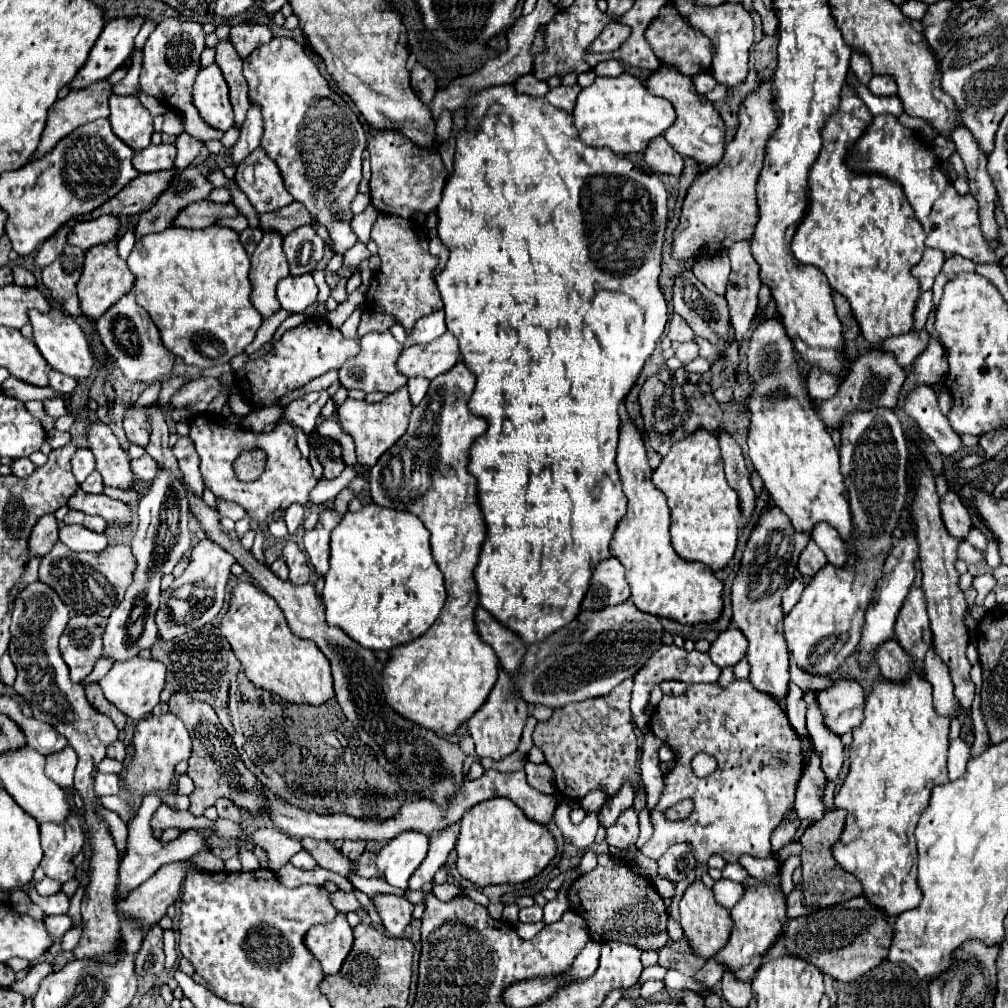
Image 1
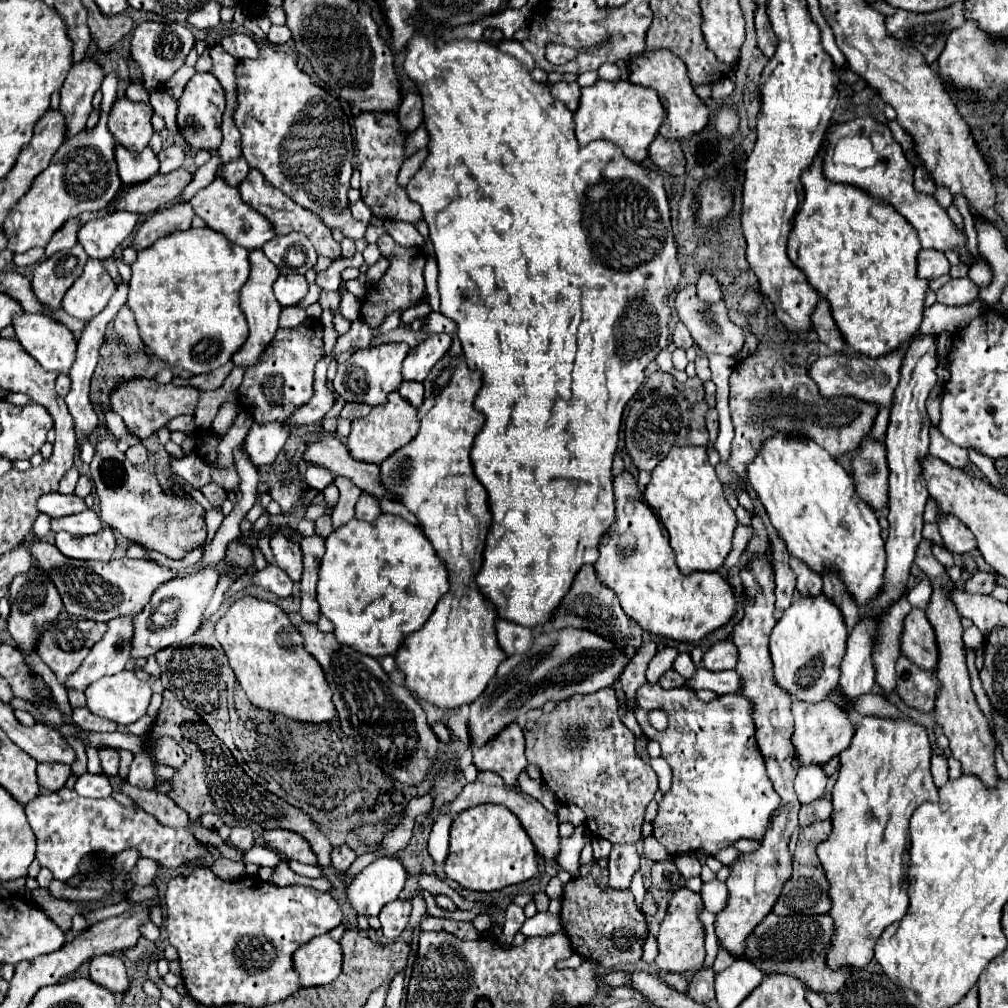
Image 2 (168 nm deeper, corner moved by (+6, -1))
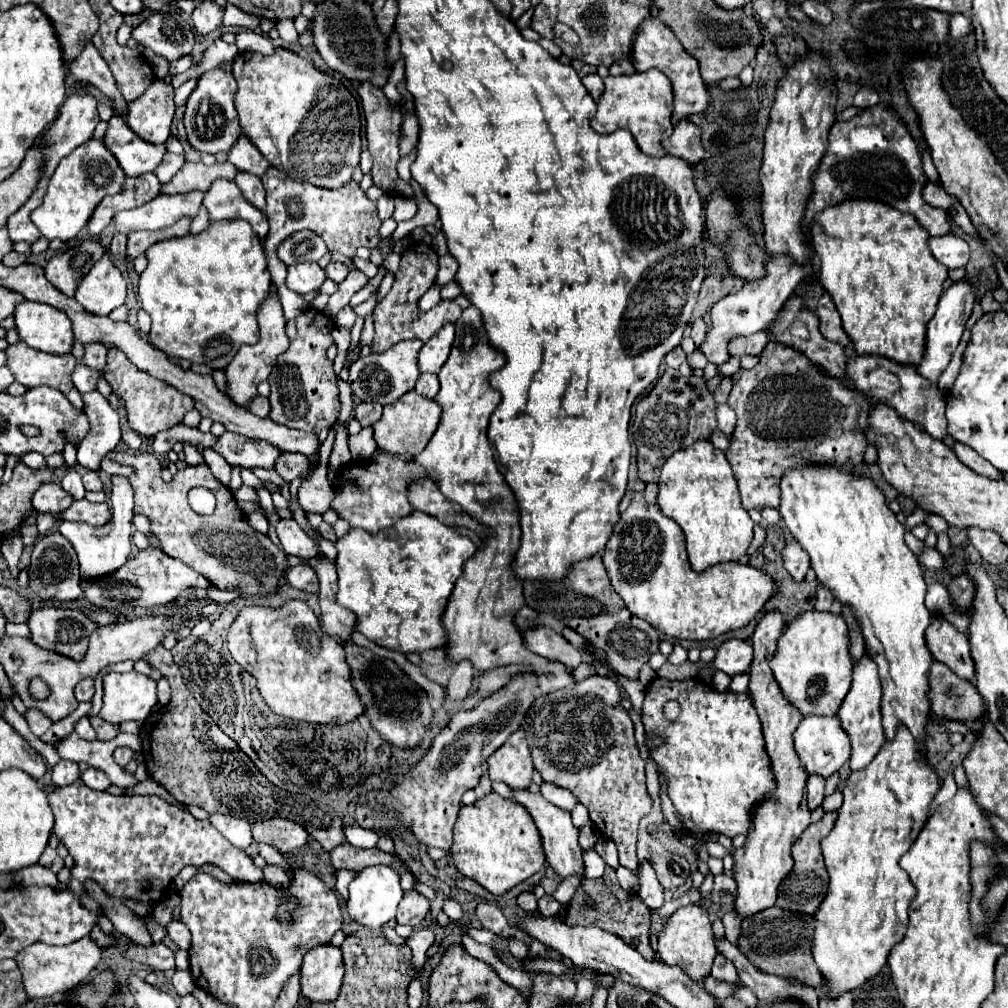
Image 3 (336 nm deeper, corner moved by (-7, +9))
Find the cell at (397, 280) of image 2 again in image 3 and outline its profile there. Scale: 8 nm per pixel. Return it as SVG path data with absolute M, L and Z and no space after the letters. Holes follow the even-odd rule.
M415 242L413 246L409 246L403 256L401 256L401 268L395 274L395 282L391 292L377 304L377 308L373 310L373 322L375 322L375 340L371 344L371 352L381 354L387 348L391 348L393 344L401 342L401 340L411 340L417 338L421 342L427 342L433 334L415 334L413 324L417 322L417 318L421 316L421 312L417 310L417 302L419 298L433 286L437 276L437 252L427 246L427 244L419 244Z

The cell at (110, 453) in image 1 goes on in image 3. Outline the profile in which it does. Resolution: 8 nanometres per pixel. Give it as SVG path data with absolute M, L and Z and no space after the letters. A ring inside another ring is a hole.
M117 452L111 456L111 460L119 464L129 464L135 468L135 474L129 476L133 490L135 490L135 512L145 514L151 520L151 534L159 540L159 550L171 558L183 560L187 566L201 572L207 580L211 580L213 586L219 590L237 590L241 598L251 596L267 596L279 590L281 584L285 584L285 572L287 572L287 554L271 542L269 536L255 532L245 512L213 512L211 516L201 516L195 512L179 512L179 488L191 488L191 486L205 486L205 488L225 488L209 470L207 464L199 466L187 466L185 470L179 470L173 478L173 482L163 482L161 478L161 464L155 458L143 458L153 454L121 454Z

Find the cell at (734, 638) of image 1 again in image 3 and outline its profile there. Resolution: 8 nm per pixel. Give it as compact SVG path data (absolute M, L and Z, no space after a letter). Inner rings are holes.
M725 640L713 660L713 670L721 670L729 676L745 674L749 670L749 664L753 660L753 648L747 640Z

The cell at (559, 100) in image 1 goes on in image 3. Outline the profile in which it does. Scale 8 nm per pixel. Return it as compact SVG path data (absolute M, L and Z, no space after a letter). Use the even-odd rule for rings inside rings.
M587 74L587 76L583 78L583 86L587 88L587 92L591 94L593 100L599 100L601 94L603 94L603 90L605 90L603 80L601 80L597 74Z

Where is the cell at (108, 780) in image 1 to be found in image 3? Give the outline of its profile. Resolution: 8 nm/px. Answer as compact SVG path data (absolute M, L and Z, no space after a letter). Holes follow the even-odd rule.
M87 768L83 774L81 774L81 780L85 786L89 786L91 790L105 790L111 786L109 778L105 776L105 772L101 770L95 770L95 768Z

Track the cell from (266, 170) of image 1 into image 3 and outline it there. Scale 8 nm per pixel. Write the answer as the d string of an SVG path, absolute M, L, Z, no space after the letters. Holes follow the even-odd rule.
M269 168L261 180L267 190L267 220L269 220L269 234L265 238L265 256L267 256L267 268L271 272L271 278L275 280L275 284L279 284L279 290L285 290L287 286L283 284L285 264L279 262L277 258L277 246L281 240L285 240L297 230L315 232L317 236L325 240L329 250L337 250L345 254L347 258L353 258L359 246L365 246L365 248L379 246L381 220L377 218L377 208L355 180L347 182L339 190L329 190L329 188L319 188L307 182L301 184L301 182L289 180L277 168Z

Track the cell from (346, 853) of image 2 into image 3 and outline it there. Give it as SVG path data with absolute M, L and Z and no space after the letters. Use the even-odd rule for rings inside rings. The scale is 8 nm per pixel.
M341 844L337 848L331 850L331 866L335 870L353 870L353 872L361 872L367 866L375 866L375 864L387 864L391 866L395 862L395 858L391 854L381 852L379 848L371 848L371 850L363 850L363 848L355 848L351 844Z

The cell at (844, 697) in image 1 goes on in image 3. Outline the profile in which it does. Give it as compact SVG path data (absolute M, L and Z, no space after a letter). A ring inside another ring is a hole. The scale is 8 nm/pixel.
M807 716L801 720L799 728L795 730L795 750L809 774L829 778L831 774L837 774L839 768L849 760L851 744L847 740L847 734L839 728L837 716L827 716L827 718Z

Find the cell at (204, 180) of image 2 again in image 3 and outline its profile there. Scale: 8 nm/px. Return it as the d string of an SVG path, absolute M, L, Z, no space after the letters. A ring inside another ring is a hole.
M203 192L189 194L161 194L145 206L123 210L115 216L115 226L119 232L129 234L133 230L159 230L173 226L179 218L195 218L203 202Z

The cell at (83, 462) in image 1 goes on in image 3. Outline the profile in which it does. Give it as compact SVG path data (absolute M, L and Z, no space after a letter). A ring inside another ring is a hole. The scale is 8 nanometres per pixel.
M69 470L65 478L61 480L61 488L73 496L73 500L81 500L85 496L85 488L81 484L81 474L75 470Z

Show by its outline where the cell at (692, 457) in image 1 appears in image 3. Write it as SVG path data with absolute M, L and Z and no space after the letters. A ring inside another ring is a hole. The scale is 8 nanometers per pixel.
M699 440L691 444L691 448L683 448L669 456L661 468L657 504L665 516L681 526L689 564L695 572L703 572L713 564L739 560L753 540L755 524L741 506L733 470L725 454L709 440Z

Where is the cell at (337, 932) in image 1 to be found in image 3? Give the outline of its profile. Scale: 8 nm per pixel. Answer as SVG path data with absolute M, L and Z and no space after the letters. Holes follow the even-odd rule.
M323 944L305 954L301 966L301 994L311 1002L333 1002L343 980L341 950Z

